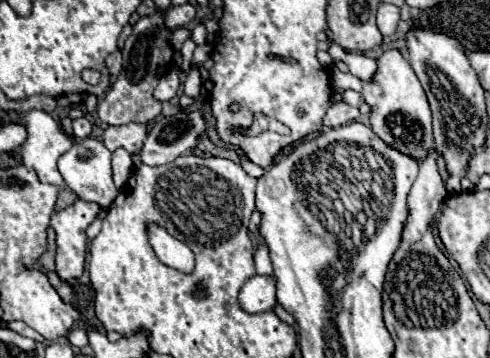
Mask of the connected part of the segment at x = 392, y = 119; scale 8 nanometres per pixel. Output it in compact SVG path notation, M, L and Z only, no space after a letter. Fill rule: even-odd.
M386 50L378 58L378 70L370 82L360 80L356 76L352 76L350 72L344 74L336 66L330 66L328 74L330 74L332 86L342 88L342 90L352 88L352 90L362 92L364 100L372 106L372 112L370 112L372 130L386 144L390 144L392 148L396 148L408 156L414 156L416 160L422 160L428 154L428 150L434 146L432 114L430 114L428 100L426 100L426 92L400 50Z

